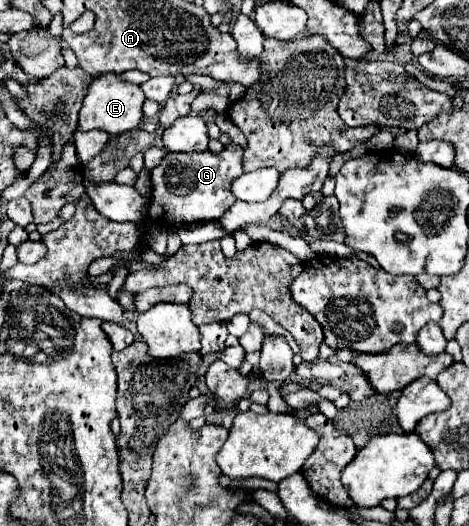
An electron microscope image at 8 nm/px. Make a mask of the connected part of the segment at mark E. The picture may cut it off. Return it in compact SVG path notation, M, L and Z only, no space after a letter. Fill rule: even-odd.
M105 74L91 82L89 92L83 100L83 108L79 112L79 126L77 130L89 132L89 130L103 130L109 136L119 136L123 132L139 128L143 120L143 90L139 86L131 86L129 82L121 82L119 74Z

